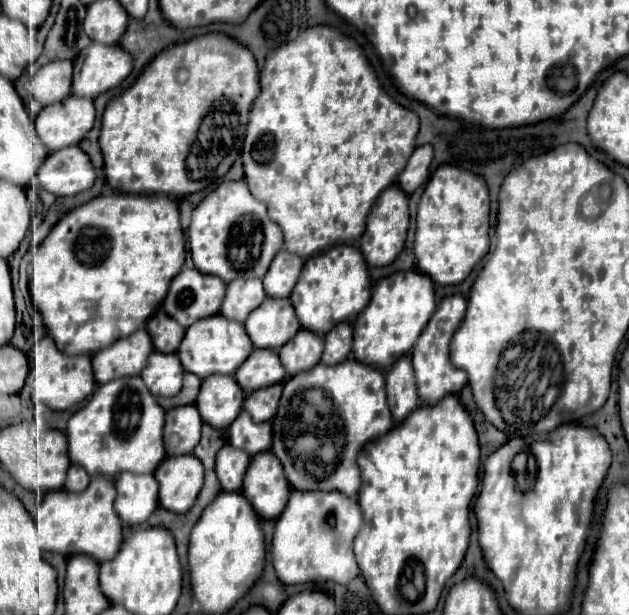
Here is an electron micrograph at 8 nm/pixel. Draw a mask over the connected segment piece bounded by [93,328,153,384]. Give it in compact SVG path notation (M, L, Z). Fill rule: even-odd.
M141 328L127 336L127 340L119 340L119 344L111 344L111 348L103 348L103 352L93 354L95 380L103 384L119 376L137 376L151 352L151 336L147 336L147 330Z

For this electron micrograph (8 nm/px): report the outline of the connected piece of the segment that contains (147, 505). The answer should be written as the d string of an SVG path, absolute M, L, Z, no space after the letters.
M123 472L123 476L117 476L115 486L115 510L125 526L145 522L157 508L159 486L153 474L135 476L133 472Z

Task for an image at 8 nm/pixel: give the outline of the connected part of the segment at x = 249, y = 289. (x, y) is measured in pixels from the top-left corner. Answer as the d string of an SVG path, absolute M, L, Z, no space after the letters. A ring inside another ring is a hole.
M251 278L251 280L233 280L227 284L227 294L221 304L221 314L229 320L245 322L251 310L255 310L263 300L267 298L263 280Z

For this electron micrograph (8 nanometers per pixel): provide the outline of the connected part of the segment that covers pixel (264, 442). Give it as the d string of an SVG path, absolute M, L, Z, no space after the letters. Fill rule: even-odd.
M241 410L229 426L229 444L245 450L251 456L263 450L271 450L271 424L255 424L251 416L245 410Z

